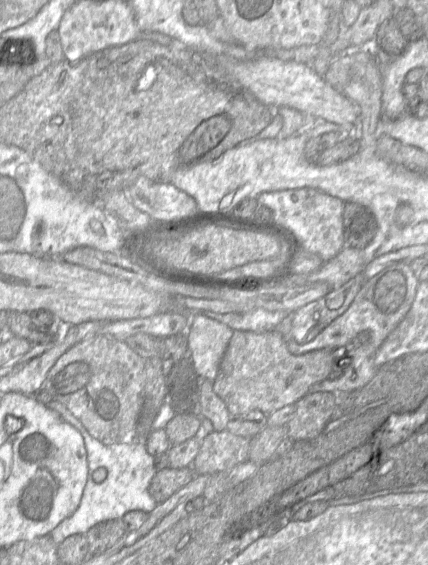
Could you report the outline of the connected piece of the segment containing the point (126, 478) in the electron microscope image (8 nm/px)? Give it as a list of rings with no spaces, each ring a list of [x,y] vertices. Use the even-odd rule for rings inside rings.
[[[53,399],[49,404],[45,405],[58,412],[64,420],[66,420],[81,433],[84,439],[88,461],[88,478],[78,508],[71,516],[59,523],[48,535],[56,544],[61,544],[67,537],[72,535],[85,535],[91,527],[101,522],[111,519],[122,519],[122,517],[129,511],[141,510],[149,514],[155,509],[158,503],[150,495],[149,485],[157,470],[154,466],[154,456],[148,453],[143,441],[120,444],[104,444],[91,436],[81,421],[77,419],[68,410],[68,408],[59,401]],[[100,467],[105,468],[108,472],[108,475],[103,482],[96,483],[93,479],[93,474],[95,470]]]

